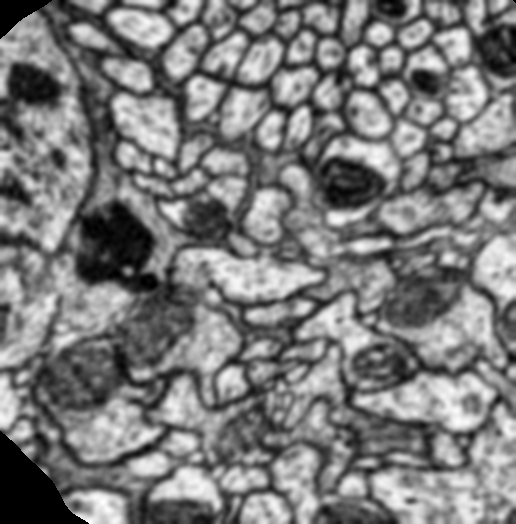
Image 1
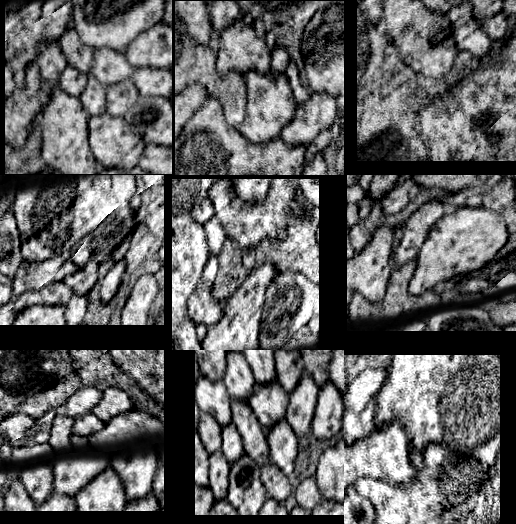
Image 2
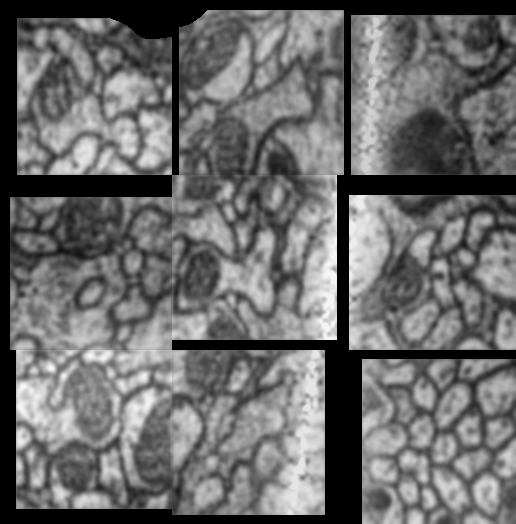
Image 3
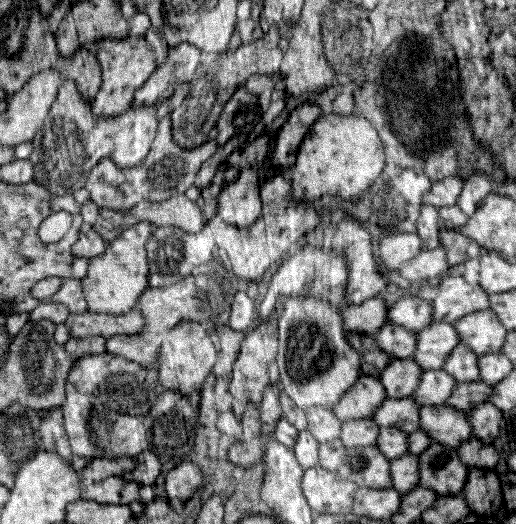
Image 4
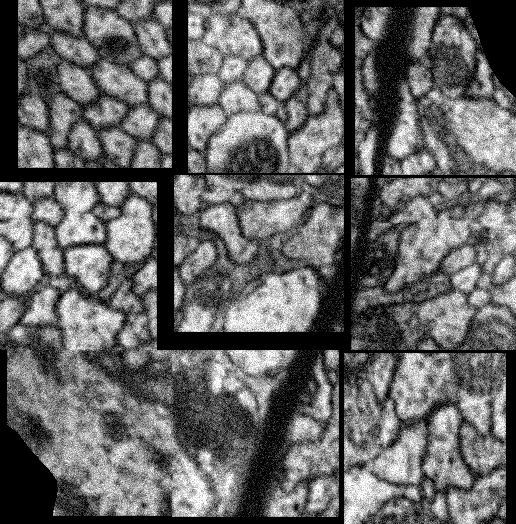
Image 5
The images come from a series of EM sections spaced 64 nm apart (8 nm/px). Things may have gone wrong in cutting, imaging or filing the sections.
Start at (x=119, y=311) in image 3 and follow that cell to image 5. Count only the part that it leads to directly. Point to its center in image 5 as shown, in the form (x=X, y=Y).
(x=463, y=256)

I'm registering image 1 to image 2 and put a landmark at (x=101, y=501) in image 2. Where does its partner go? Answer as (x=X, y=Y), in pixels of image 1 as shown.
(x=261, y=62)

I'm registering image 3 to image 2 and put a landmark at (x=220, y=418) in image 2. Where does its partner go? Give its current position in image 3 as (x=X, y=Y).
(x=421, y=480)

